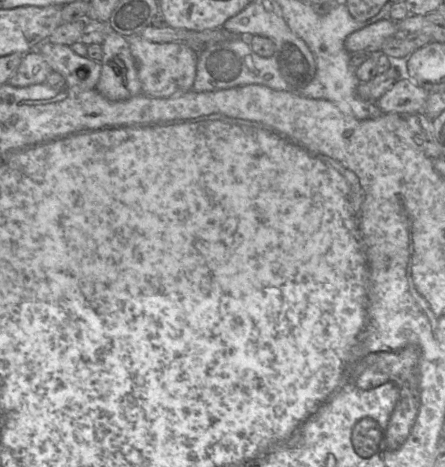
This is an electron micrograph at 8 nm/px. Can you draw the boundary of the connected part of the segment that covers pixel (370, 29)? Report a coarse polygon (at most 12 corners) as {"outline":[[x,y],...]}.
{"outline":[[388,17],[351,33],[344,46],[350,54],[380,52],[398,34]]}

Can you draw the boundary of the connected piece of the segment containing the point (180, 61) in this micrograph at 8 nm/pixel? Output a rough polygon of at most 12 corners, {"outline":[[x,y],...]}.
{"outline":[[129,37],[142,93],[192,90],[198,54],[185,42]]}

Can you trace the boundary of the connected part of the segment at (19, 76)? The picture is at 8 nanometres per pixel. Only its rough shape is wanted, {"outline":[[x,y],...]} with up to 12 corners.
{"outline":[[37,50],[26,53],[7,83],[45,83],[53,72]]}

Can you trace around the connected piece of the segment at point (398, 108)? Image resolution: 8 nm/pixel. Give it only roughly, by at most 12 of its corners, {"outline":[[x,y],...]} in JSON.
{"outline":[[400,77],[376,104],[384,114],[416,113],[429,91]]}

